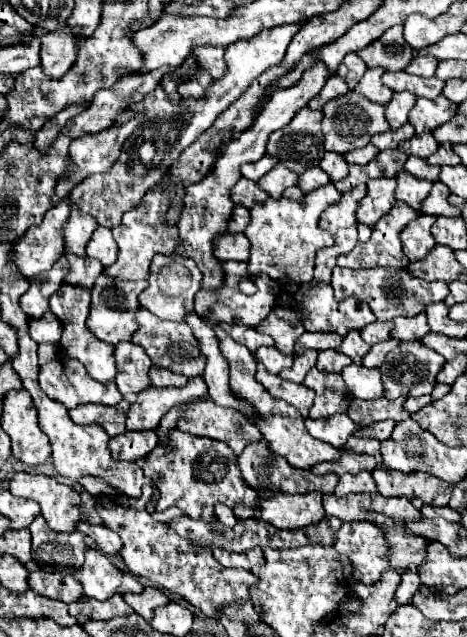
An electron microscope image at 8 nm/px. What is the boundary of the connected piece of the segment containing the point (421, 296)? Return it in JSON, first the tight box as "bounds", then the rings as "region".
{"bounds":[331,266,447,320],"region":[[[335,266],[331,286],[335,290],[335,298],[355,298],[359,302],[367,302],[377,320],[393,320],[397,316],[411,318],[425,310],[429,302],[443,300],[447,296],[447,282],[425,282],[411,276],[405,268],[371,268],[371,270],[351,270]]]}

